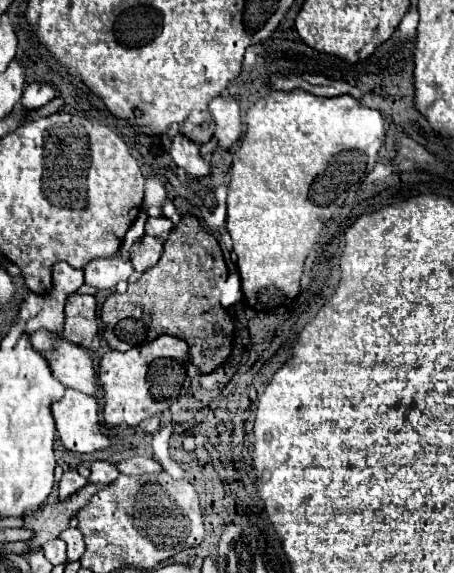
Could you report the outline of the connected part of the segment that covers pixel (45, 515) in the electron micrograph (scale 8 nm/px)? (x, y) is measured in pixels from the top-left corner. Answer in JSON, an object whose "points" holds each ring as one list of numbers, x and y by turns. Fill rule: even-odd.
{"points":[[87,482,87,486,81,488,69,500,57,502,57,504,45,504,43,508,37,508,29,516,25,516,23,528,33,532,33,540,25,540,25,544,29,546,29,550,25,554,29,554,31,550,43,548,43,544,49,538,51,540,57,538,69,526,69,518,75,516,77,510,83,508,89,502,89,496,95,494,99,488,101,488,101,484]]}

